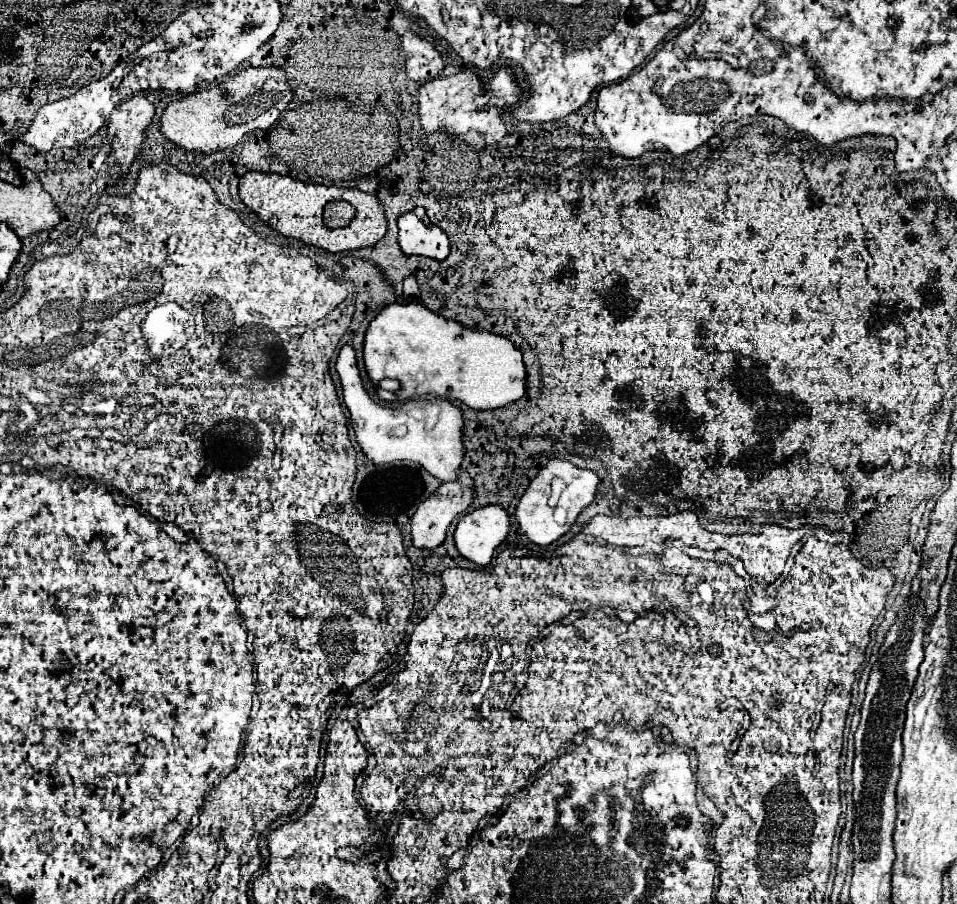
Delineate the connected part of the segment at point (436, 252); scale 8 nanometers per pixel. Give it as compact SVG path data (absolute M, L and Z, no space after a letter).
M415 207L397 219L399 245L405 255L425 255L437 261L449 255L447 235L429 221L423 207Z

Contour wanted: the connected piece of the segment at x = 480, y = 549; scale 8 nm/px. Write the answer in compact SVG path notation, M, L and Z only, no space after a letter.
M485 505L475 509L457 523L453 533L457 551L477 563L487 565L495 547L507 537L509 533L509 515L499 505Z

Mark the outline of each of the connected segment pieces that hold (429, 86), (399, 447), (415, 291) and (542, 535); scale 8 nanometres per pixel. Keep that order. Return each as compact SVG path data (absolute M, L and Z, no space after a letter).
M499 67L499 71L497 73L496 71L497 68L487 72L486 75L488 77L484 77L485 71L480 71L480 76L482 77L479 77L475 73L475 69L466 68L457 74L437 77L437 79L431 79L431 81L419 85L419 91L417 91L417 115L419 115L421 129L423 131L439 131L439 127L447 127L447 131L463 131L463 127L467 127L467 129L483 129L491 143L493 141L501 141L503 135L505 135L505 125L501 121L501 115L513 103L519 101L521 91L515 85L515 79L513 79L513 73L511 73L509 67Z
M351 345L341 347L335 369L341 381L343 401L349 409L357 443L369 461L373 463L413 461L441 481L457 479L455 471L459 469L463 459L463 443L461 443L463 415L459 407L451 405L445 399L435 399L435 401L415 399L397 407L389 407L373 401L363 389L357 361L355 361L355 351Z
M409 275L403 281L403 297L405 297L405 301L419 301L419 287L417 287L417 281L413 275Z
M551 459L545 467L539 469L535 479L521 495L515 507L515 521L519 523L521 531L527 535L531 543L549 545L557 541L561 535L565 535L575 523L581 509L593 501L597 483L599 477L595 471L581 469L565 459Z

